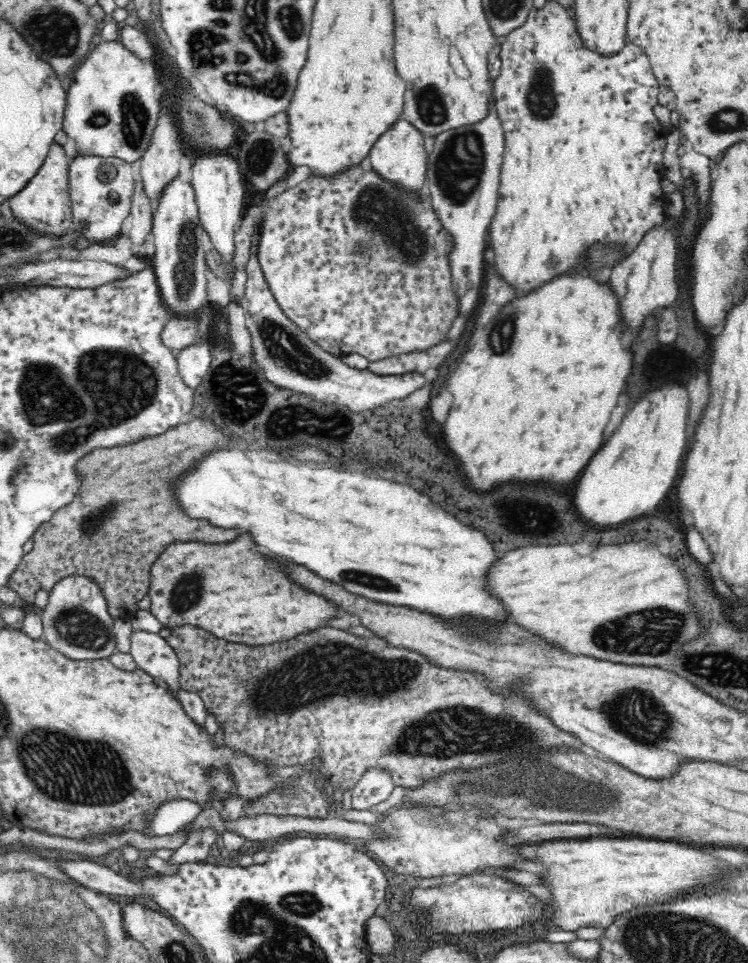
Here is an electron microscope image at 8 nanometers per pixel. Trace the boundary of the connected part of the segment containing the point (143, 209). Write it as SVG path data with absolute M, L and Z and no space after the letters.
M137 175L130 214L130 240L142 244L153 228L153 204L146 195L144 181Z

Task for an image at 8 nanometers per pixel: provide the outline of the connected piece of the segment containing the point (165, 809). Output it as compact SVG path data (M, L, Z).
M176 800L176 802L160 804L148 830L153 836L174 834L185 824L192 822L200 812L202 810L199 804L194 804L189 800Z

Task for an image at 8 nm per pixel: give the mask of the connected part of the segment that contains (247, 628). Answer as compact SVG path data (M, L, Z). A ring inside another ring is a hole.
M244 532L230 544L190 541L168 546L152 566L148 596L151 602L149 611L164 627L173 629L182 625L194 625L210 631L218 638L250 646L266 646L292 640L300 634L328 627L328 622L340 614L338 603L326 599L324 595L314 594L314 591L310 592L294 582L284 570L284 564L264 554L254 536Z

